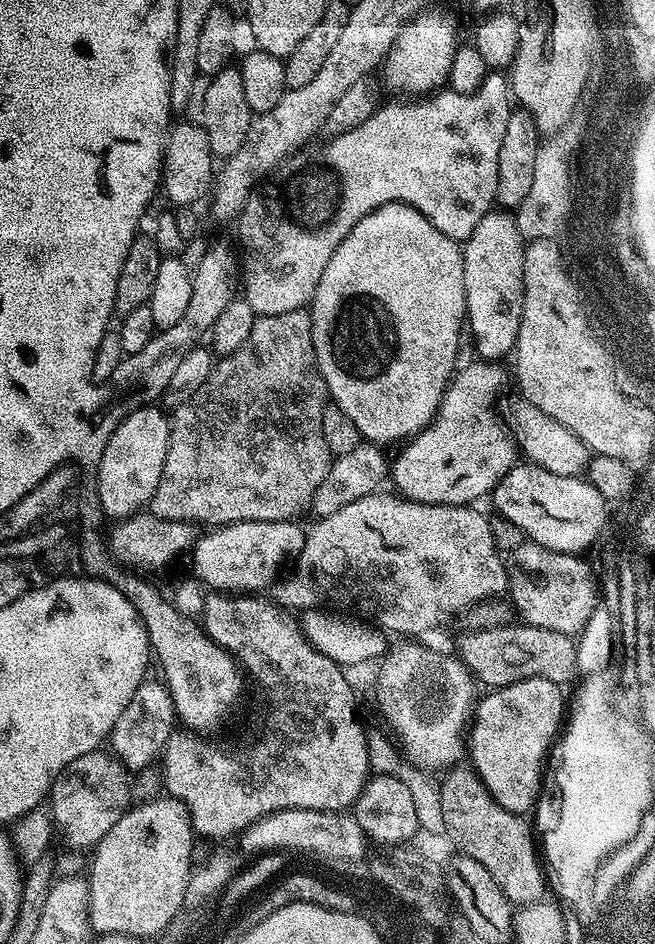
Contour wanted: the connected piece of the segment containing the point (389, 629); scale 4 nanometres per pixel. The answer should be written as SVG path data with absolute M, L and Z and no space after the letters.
M377 490L371 496L358 498L358 502L350 502L350 506L342 506L342 510L334 510L334 514L317 519L316 525L312 529L310 527L307 529L304 546L294 561L296 569L292 573L289 571L283 579L271 585L271 599L288 610L293 610L292 608L319 609L321 606L327 606L332 610L357 608L361 612L361 614L359 613L361 617L367 618L373 625L383 629L385 633L401 632L404 635L401 637L416 638L419 637L416 636L419 632L430 631L435 624L442 623L447 616L452 616L455 612L464 612L471 604L476 604L479 600L488 602L493 598L503 597L507 593L508 569L502 559L500 549L496 547L496 539L492 537L488 516L485 513L480 513L479 507L467 504L419 504L413 500L406 500L399 494L393 494L391 491L388 491L389 493L384 491Z

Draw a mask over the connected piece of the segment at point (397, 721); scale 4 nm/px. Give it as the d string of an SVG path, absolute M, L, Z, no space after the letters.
M400 642L404 644L391 645L390 651L379 661L380 673L376 676L376 704L380 707L380 712L384 715L386 723L392 727L392 732L396 736L401 736L404 739L404 752L409 765L415 766L420 770L433 770L432 768L440 767L440 770L448 770L453 766L459 765L466 756L466 728L465 726L471 721L474 710L473 706L478 700L478 681L473 676L470 669L460 661L455 655L447 656L444 652L435 652L432 648L427 648L424 644L416 644L420 642Z

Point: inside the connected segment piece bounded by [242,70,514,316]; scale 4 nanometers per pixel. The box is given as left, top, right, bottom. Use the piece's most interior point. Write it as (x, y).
(440, 156)

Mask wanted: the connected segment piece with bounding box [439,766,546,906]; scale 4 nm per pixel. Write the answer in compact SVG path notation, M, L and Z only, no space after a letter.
M456 766L445 771L443 776L444 780L439 781L442 822L446 836L456 843L455 851L474 858L474 862L482 862L482 866L490 870L490 878L498 882L498 886L513 905L541 903L545 899L546 872L538 855L537 841L536 844L532 841L532 832L524 821L527 819L498 806L498 802L493 800L471 767Z

